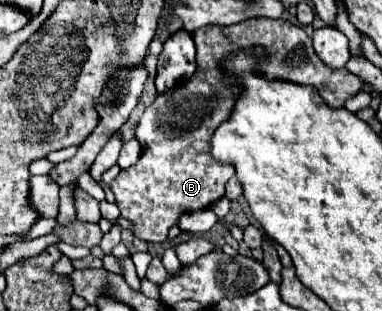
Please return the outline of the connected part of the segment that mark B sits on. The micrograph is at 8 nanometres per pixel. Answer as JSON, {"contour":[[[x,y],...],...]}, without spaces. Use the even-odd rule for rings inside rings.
{"contour":[[[248,19],[236,25],[204,25],[192,33],[196,43],[196,71],[190,79],[174,89],[158,93],[154,103],[146,107],[134,137],[142,147],[136,165],[122,169],[110,183],[122,217],[134,223],[132,231],[142,241],[160,243],[168,237],[170,227],[178,225],[182,213],[206,209],[224,197],[226,181],[236,173],[232,165],[224,165],[212,157],[210,141],[220,123],[228,121],[240,91],[240,81],[226,77],[222,65],[230,53],[246,47],[262,47],[266,59],[260,61],[260,75],[268,81],[292,81],[314,87],[322,101],[330,107],[342,107],[346,99],[362,89],[360,77],[348,69],[328,69],[314,53],[312,39],[302,27],[286,19]]]}

